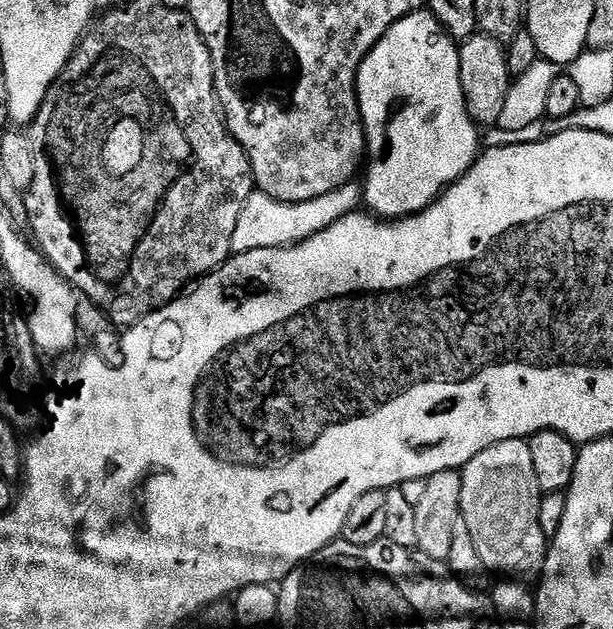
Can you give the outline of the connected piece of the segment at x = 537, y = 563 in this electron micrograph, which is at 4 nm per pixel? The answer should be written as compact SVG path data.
M510 439L489 445L473 457L461 474L462 523L473 537L473 545L488 572L500 571L503 577L538 576L547 560L549 537L541 533L539 514L543 495L533 470L533 457L527 439Z

